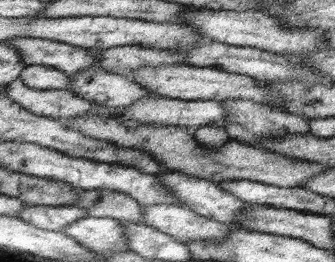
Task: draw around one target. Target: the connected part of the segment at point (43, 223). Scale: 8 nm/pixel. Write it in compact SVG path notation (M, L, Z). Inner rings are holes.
M27 205L18 218L40 228L52 232L60 232L62 228L70 226L72 222L78 222L86 218L88 213L82 208L74 206L36 206Z

